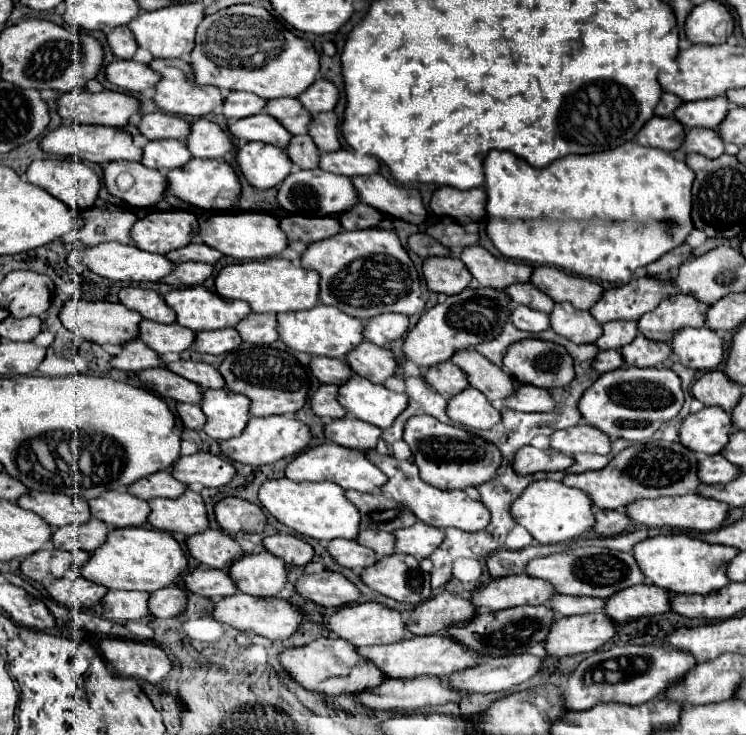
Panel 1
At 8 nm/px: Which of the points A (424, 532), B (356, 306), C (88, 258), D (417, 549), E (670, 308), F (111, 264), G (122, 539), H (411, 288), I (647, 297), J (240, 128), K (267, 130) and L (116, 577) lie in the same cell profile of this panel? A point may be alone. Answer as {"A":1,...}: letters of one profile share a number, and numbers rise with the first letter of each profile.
{"A":1,"B":2,"C":3,"D":1,"E":4,"F":3,"G":5,"H":2,"I":6,"J":7,"K":7,"L":5}

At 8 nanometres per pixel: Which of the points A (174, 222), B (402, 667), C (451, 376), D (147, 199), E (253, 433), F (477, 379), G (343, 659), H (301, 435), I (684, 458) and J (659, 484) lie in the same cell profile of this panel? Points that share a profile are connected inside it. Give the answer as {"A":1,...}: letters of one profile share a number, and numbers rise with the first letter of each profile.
{"A":1,"B":2,"C":3,"D":4,"E":5,"F":6,"G":7,"H":5,"I":8,"J":8}

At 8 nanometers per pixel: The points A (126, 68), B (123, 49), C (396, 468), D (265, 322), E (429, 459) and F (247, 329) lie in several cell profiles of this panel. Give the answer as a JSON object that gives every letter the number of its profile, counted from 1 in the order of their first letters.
{"A":1,"B":2,"C":3,"D":4,"E":5,"F":4}

